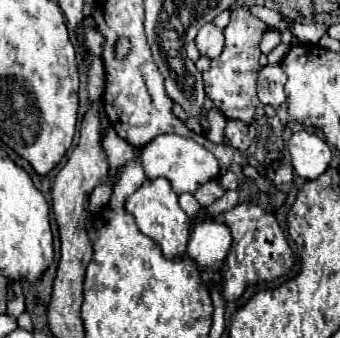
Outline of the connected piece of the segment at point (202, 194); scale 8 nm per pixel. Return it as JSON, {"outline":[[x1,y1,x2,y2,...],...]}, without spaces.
{"outline":[[210,180,210,182,202,184,202,186,200,186,200,188,194,192,194,198,196,198,196,200,202,204,202,206,208,206,208,204,212,204,214,200,218,200,222,194,224,194,222,186,220,186,218,182]]}

